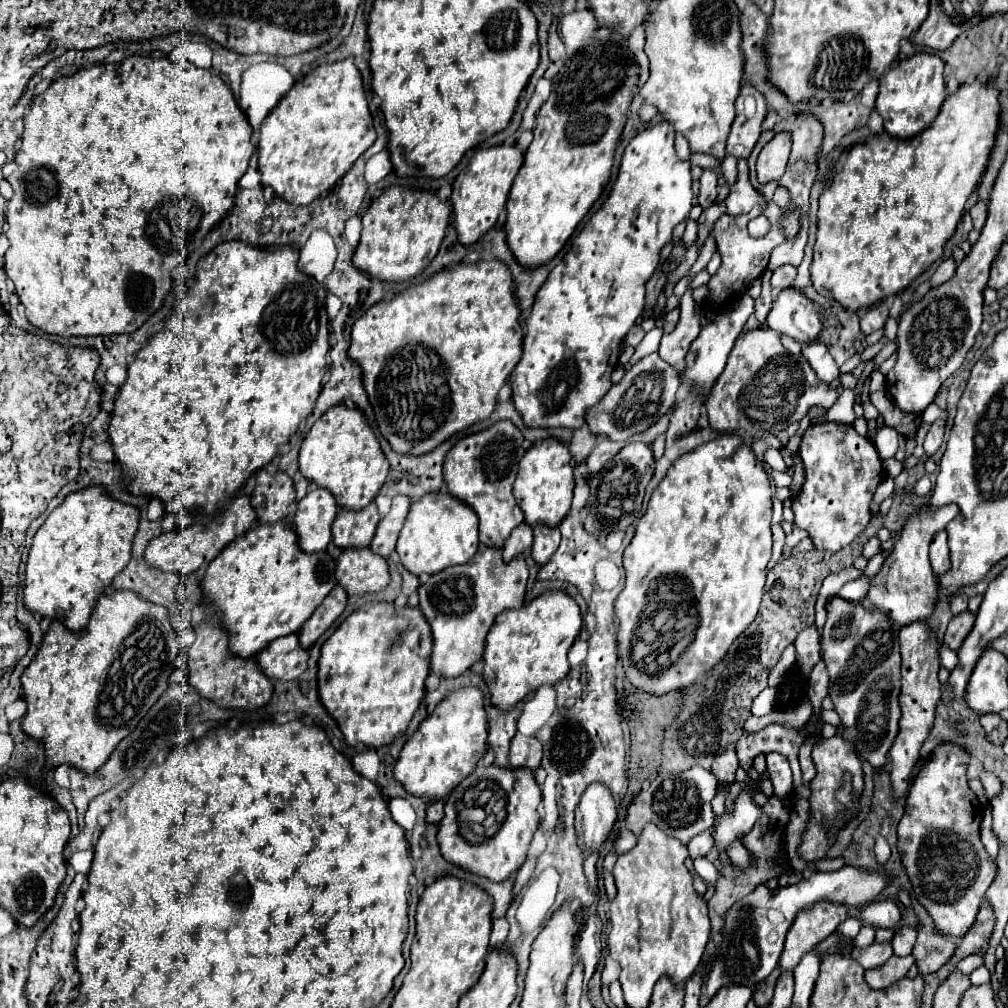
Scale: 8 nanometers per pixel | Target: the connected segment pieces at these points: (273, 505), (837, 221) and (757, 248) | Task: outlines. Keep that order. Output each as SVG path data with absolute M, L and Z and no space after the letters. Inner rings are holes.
M261 469L257 473L257 489L253 487L251 505L257 511L259 523L275 523L287 517L287 507L295 501L293 479L285 471L269 473Z
M975 79L975 83L961 83L957 87L957 91L951 93L943 101L935 123L931 123L931 127L927 127L919 135L915 135L911 139L899 139L899 137L881 133L881 135L873 135L867 143L849 147L835 165L835 175L833 175L831 185L825 187L819 197L819 213L817 213L819 227L817 227L817 241L815 241L815 253L813 253L813 263L811 263L811 281L813 281L815 289L819 293L831 295L847 311L861 311L861 309L869 309L873 303L879 303L889 295L899 293L913 279L917 279L923 271L927 271L943 255L943 245L955 233L955 227L965 211L967 201L979 187L979 179L983 177L983 171L987 169L987 159L991 159L991 143L995 143L995 131L999 131L999 111L1001 111L999 91L995 91L995 87L991 87L991 83L979 83L979 79Z
M767 199L767 209L765 209L765 215L767 219L771 221L771 231L763 237L763 239L749 239L749 233L747 233L747 221L751 221L753 217L757 217L759 213L763 213L761 209L753 209L751 213L747 215L723 215L711 229L711 237L715 239L717 243L717 253L721 255L723 263L719 267L719 271L711 277L711 281L707 283L709 287L709 293L707 293L707 299L705 299L705 307L707 311L711 313L719 313L727 307L731 307L731 303L735 303L735 299L739 299L741 295L745 295L745 291L749 289L749 285L759 279L769 263L769 255L771 251L783 243L783 231L779 231L779 223L775 219L775 207L773 207L773 201Z

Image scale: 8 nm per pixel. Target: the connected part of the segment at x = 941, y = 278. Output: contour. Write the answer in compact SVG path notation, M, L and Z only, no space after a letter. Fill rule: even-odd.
M945 259L939 267L937 267L937 271L933 273L933 277L931 277L931 287L939 287L941 283L945 283L953 273L955 273L955 261L953 259Z

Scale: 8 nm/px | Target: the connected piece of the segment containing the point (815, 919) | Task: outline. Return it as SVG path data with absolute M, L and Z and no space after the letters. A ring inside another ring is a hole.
M819 901L811 909L801 911L789 927L785 947L779 959L781 971L793 971L801 955L813 949L819 941L827 939L835 931L835 927L845 919L847 907L829 901Z

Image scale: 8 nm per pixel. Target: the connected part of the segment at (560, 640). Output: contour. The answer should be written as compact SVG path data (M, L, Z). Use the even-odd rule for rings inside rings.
M545 591L531 603L523 605L521 609L511 609L511 611L505 611L503 615L499 615L499 619L495 619L495 623L487 635L485 653L483 653L483 661L485 661L483 675L485 675L485 679L487 679L485 683L491 691L491 701L499 709L509 709L515 703L519 703L521 699L525 699L531 691L537 691L541 685L555 685L557 681L561 681L569 673L567 653L573 647L573 643L581 631L581 623L583 621L581 621L579 605L567 591Z

